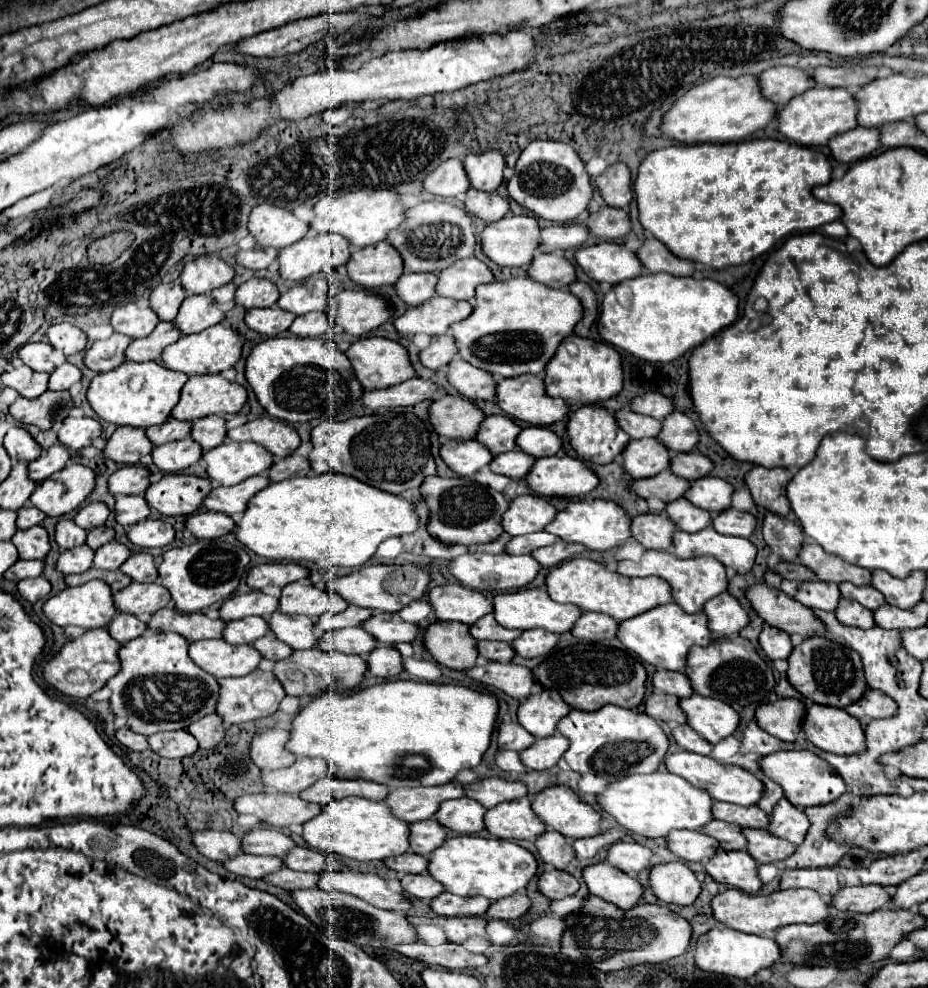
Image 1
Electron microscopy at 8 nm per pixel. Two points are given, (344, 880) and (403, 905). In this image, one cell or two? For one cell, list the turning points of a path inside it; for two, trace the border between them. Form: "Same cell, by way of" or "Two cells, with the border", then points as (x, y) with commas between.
Same cell, by way of (385, 893), (400, 906)

